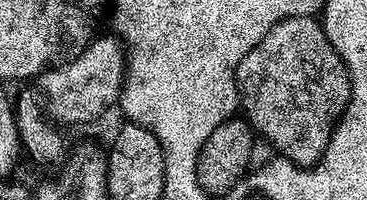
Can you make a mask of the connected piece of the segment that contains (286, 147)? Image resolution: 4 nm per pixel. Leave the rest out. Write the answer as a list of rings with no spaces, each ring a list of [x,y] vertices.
[[[297,16],[280,21],[266,31],[255,48],[244,54],[236,73],[238,98],[245,119],[250,121],[261,139],[263,136],[278,151],[275,153],[279,157],[299,166],[313,166],[318,163],[323,148],[330,140],[336,117],[341,115],[350,99],[350,79],[346,75],[346,67],[342,64],[342,59],[334,53],[328,38],[324,37],[322,44],[314,44],[314,40],[306,40],[306,44],[302,44],[302,36],[310,36],[316,23],[318,20],[314,16]]]

